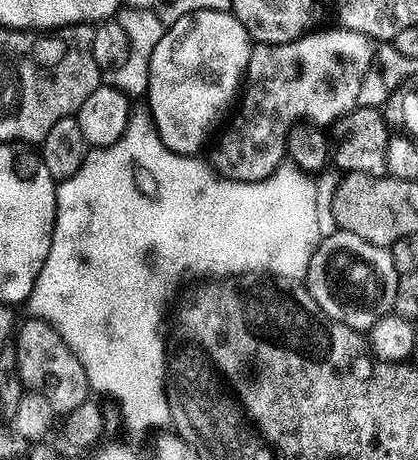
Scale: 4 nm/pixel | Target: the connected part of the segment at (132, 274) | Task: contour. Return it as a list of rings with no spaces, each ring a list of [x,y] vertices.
[[[147,111],[132,112],[125,135],[117,139],[104,149],[91,149],[86,154],[80,170],[75,175],[69,175],[69,179],[58,182],[55,187],[55,226],[53,227],[53,239],[49,247],[49,255],[45,259],[45,267],[41,267],[41,275],[37,275],[37,283],[33,287],[29,298],[30,316],[40,317],[47,321],[65,339],[65,343],[77,355],[81,367],[85,367],[85,375],[92,390],[97,394],[108,393],[117,404],[123,408],[123,421],[135,433],[141,433],[150,425],[167,425],[171,412],[167,402],[167,358],[169,345],[159,334],[159,328],[163,325],[162,299],[155,297],[151,290],[151,284],[155,281],[155,289],[159,296],[166,295],[167,284],[171,277],[179,277],[183,272],[205,273],[213,275],[215,279],[227,279],[242,276],[244,273],[263,275],[263,267],[271,265],[270,276],[276,279],[286,279],[291,283],[299,283],[304,280],[303,272],[305,263],[295,263],[295,259],[289,259],[289,243],[287,243],[287,225],[283,225],[283,205],[279,205],[279,197],[283,197],[283,185],[309,185],[314,178],[304,169],[294,163],[285,161],[278,166],[269,176],[260,181],[235,181],[233,178],[220,175],[210,164],[202,161],[202,156],[174,153],[165,143],[161,143],[159,132],[155,130],[155,123],[151,120],[151,114]]]

